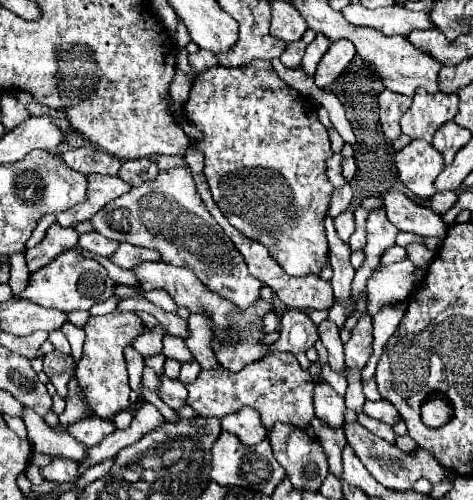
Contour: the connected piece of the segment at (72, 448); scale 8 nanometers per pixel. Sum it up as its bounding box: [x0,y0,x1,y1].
[22,410,86,462]

